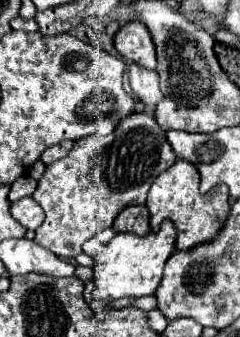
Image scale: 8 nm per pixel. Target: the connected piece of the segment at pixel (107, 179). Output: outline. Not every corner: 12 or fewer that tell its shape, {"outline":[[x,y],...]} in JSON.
{"outline":[[153,116],[47,166],[35,242],[75,258],[175,152]]}

